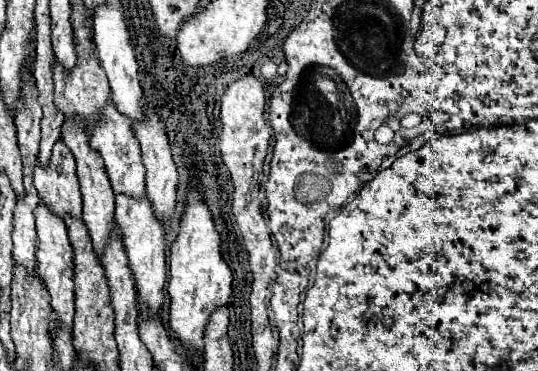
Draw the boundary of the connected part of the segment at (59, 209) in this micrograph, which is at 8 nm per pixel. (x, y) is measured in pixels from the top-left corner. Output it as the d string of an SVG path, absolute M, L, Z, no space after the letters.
M59 139L53 145L53 155L49 165L43 169L35 165L33 185L39 193L39 199L59 217L61 221L71 215L81 219L81 193L75 175L75 157Z

